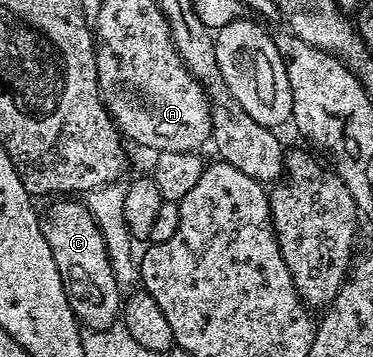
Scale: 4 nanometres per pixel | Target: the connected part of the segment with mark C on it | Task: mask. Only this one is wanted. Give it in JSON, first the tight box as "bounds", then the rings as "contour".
{"bounds":[41,200,121,331],"contour":[[[55,200],[41,218],[43,235],[49,243],[49,252],[53,252],[53,260],[57,260],[57,272],[61,272],[61,280],[65,288],[65,296],[73,308],[75,317],[88,331],[108,330],[121,318],[121,287],[115,278],[111,261],[105,248],[105,240],[101,236],[101,228],[95,223],[91,209],[79,200]]]}

